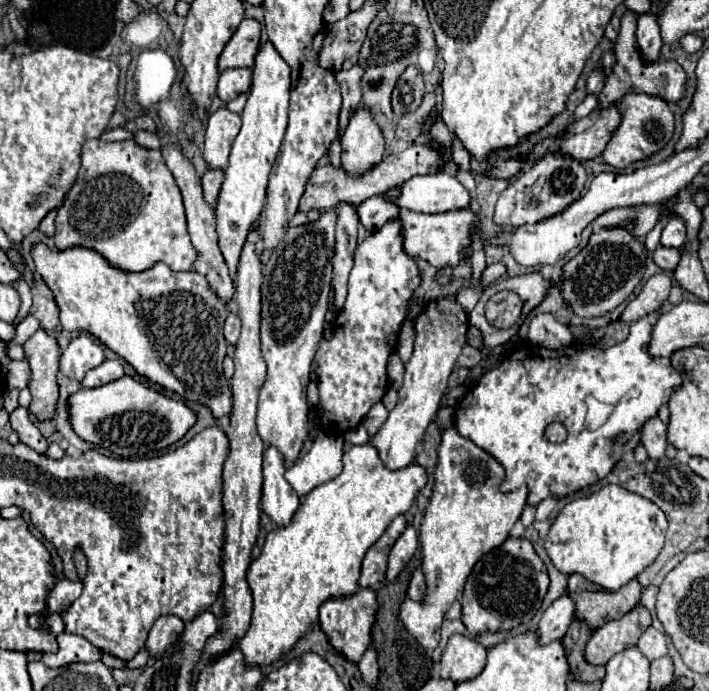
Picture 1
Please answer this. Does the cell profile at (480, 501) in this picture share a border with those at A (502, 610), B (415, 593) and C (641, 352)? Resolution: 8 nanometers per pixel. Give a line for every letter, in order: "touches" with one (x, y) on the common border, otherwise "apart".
A: touches (477, 561)
B: touches (425, 586)
C: touches (496, 461)

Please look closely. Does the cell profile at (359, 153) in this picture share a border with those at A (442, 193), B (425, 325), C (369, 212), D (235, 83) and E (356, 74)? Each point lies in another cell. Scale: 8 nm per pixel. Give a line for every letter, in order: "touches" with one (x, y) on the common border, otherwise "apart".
A: apart
B: apart
C: apart
D: apart
E: touches (349, 118)

